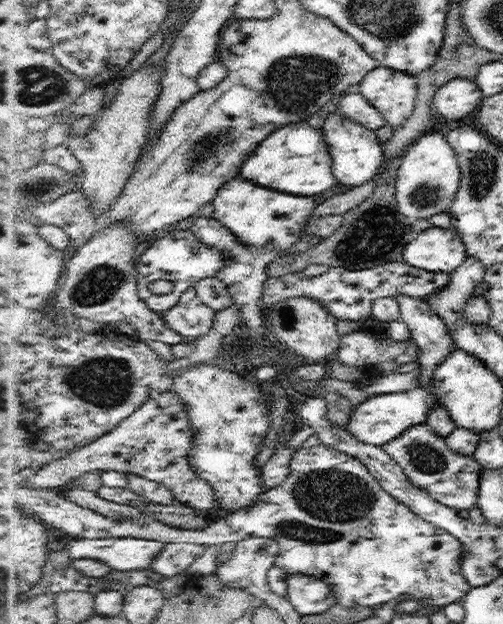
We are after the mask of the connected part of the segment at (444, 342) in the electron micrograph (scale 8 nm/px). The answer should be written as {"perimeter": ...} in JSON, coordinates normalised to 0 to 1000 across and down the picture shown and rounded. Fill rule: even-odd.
{"perimeter":[[[785,471],[783,474],[793,484],[797,510],[819,527],[819,543],[829,550],[833,559],[843,563],[833,575],[833,588],[839,591],[837,604],[833,604],[833,620],[853,627],[861,620],[861,614],[865,614],[861,612],[865,593],[881,575],[889,575],[889,569],[903,556],[903,550],[889,521],[877,514],[877,508],[869,508],[869,502],[857,495],[857,489],[849,486],[849,481],[805,471]]]}

